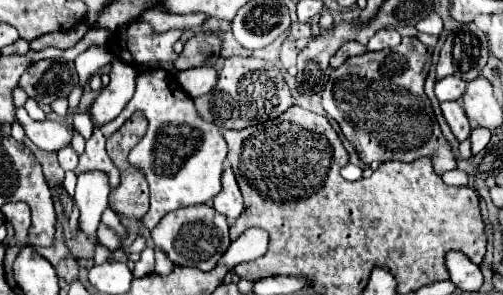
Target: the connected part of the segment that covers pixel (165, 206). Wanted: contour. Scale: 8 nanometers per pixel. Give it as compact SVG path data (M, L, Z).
M153 68L137 74L135 94L123 108L123 112L113 122L107 122L107 126L93 128L85 152L79 156L79 166L75 174L81 174L85 170L108 171L109 182L112 182L111 190L119 185L119 171L109 156L108 168L105 164L105 142L114 130L123 126L123 122L135 110L143 110L145 118L149 120L149 128L143 140L131 150L129 162L141 168L149 182L151 208L145 214L143 224L151 230L167 212L173 212L183 206L205 204L219 194L223 162L227 158L227 142L223 138L223 132L215 124L207 124L201 120L193 106L193 98L187 96L187 92L179 86L177 78L163 68Z

